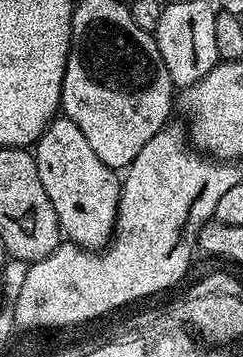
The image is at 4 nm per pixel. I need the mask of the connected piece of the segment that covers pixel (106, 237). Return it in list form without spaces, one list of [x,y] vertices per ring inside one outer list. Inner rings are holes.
[[[65,116],[55,117],[34,143],[32,153],[36,172],[40,172],[40,184],[44,184],[44,192],[48,192],[52,208],[56,208],[63,235],[84,250],[103,249],[113,238],[114,225],[118,223],[118,201],[122,195],[119,175],[92,152],[84,132]]]

